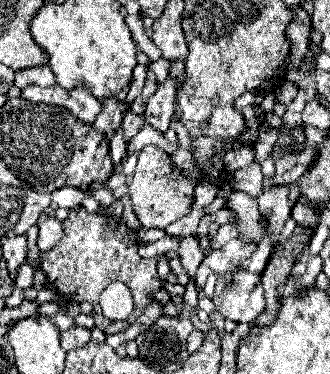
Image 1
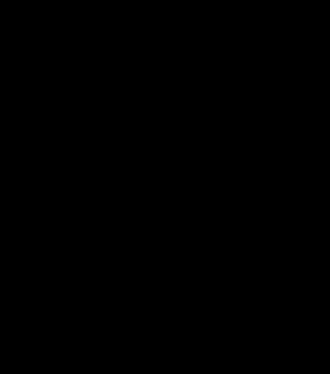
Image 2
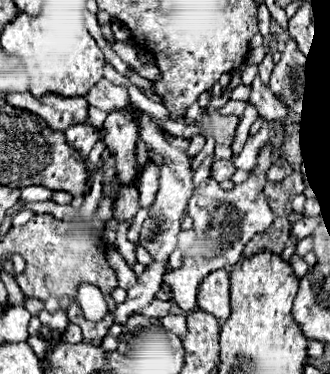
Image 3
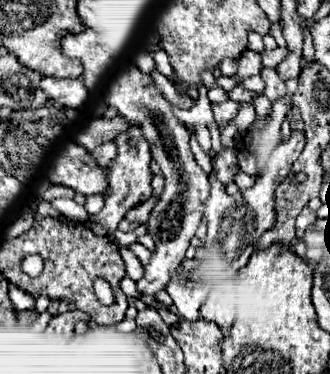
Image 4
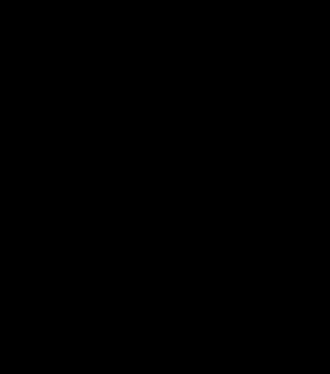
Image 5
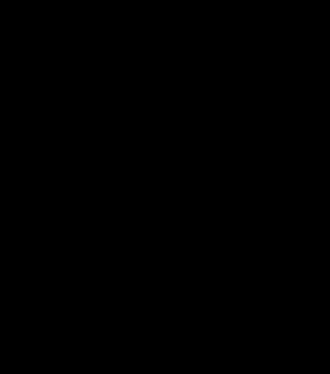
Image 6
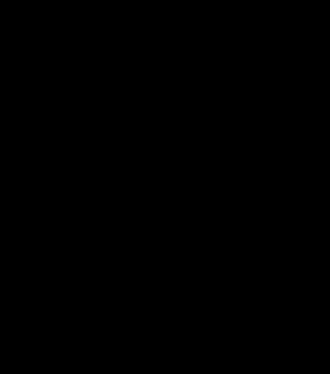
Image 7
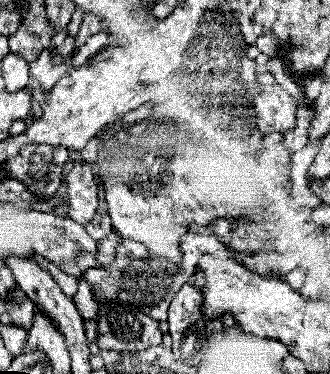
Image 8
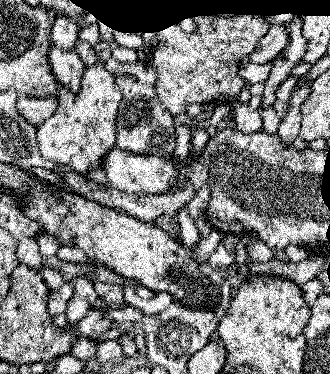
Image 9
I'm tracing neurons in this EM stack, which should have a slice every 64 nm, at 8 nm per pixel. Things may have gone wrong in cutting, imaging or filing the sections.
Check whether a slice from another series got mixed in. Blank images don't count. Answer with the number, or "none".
8

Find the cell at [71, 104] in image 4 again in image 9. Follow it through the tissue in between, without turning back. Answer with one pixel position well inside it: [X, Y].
[38, 110]

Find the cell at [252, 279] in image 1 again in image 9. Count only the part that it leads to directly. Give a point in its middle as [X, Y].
[206, 364]

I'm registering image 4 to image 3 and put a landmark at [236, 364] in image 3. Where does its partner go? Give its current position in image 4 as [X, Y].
[242, 367]

